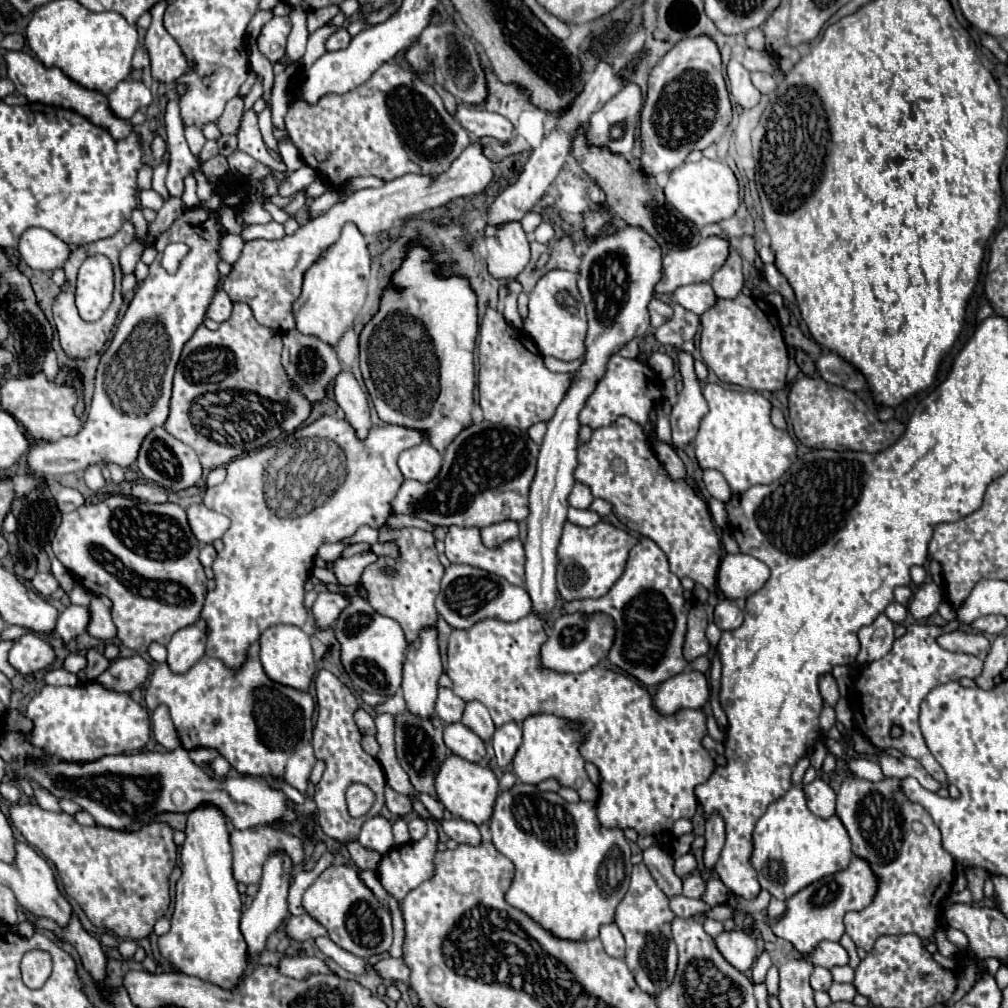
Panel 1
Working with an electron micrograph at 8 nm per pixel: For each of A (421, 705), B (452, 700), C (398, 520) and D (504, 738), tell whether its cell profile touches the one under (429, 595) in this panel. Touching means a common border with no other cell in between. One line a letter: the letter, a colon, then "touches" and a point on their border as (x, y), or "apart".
A: touches (419, 633)
B: apart
C: touches (406, 527)
D: apart

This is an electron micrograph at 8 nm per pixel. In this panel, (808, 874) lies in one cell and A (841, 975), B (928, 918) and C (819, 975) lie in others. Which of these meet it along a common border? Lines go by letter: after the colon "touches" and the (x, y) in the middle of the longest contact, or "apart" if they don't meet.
A: apart
B: touches (847, 832)
C: apart

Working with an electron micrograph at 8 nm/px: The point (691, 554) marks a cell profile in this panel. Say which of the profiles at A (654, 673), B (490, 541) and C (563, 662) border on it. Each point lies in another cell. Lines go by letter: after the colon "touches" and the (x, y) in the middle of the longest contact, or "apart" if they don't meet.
A: touches (663, 553)
B: apart
C: apart

